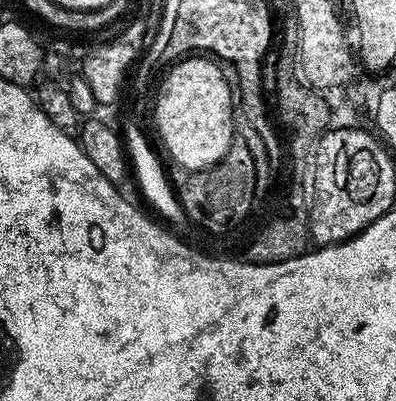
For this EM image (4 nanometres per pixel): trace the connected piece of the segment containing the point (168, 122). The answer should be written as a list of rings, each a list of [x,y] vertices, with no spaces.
[[[185,58],[168,69],[159,85],[160,97],[156,100],[154,115],[158,140],[164,143],[166,151],[172,155],[172,164],[187,168],[189,172],[198,172],[213,168],[226,154],[230,146],[234,129],[232,129],[232,112],[234,116],[234,88],[226,75],[225,69],[215,60],[207,58]]]

